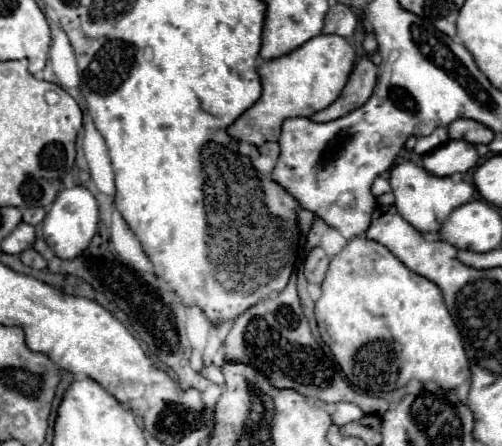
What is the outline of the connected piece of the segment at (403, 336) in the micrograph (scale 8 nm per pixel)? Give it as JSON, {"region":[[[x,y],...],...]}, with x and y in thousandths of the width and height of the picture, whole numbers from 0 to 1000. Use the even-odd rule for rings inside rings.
{"region":[[[701,534],[685,561],[657,583],[649,623],[641,628],[641,664],[625,686],[625,709],[681,834],[721,879],[777,879],[813,861],[821,848],[861,852],[884,874],[904,874],[936,848],[916,744],[888,695],[873,641],[813,605],[773,556],[745,538]]]}

